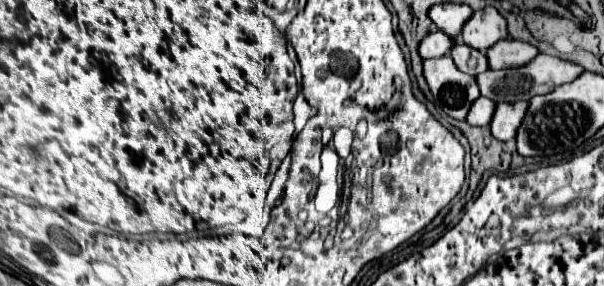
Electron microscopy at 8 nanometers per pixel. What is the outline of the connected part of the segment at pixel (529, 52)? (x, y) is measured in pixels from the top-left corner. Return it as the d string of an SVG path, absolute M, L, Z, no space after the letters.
M504 39L488 49L490 69L510 69L516 65L526 65L538 55L538 49L524 41Z

